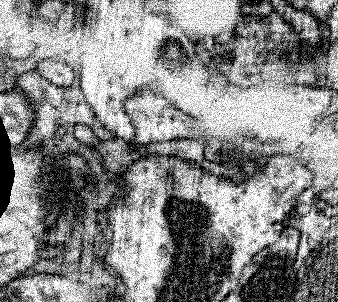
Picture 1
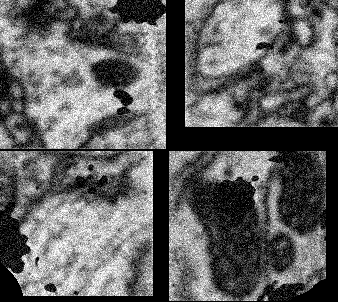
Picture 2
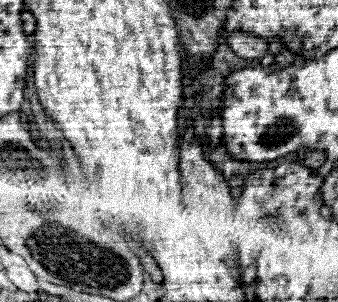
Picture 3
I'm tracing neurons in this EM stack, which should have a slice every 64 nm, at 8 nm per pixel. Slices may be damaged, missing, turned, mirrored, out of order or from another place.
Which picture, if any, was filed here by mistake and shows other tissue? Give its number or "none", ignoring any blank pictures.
none

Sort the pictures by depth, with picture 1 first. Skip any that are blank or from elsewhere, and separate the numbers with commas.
1, 2, 3

